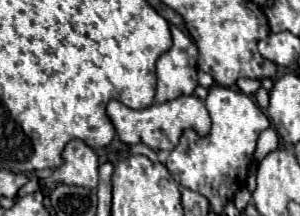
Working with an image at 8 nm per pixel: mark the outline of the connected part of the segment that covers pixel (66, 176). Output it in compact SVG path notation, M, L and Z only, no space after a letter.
M80 138L70 140L62 152L62 158L64 158L64 164L56 168L50 178L44 178L44 180L32 178L28 184L24 184L18 190L16 198L22 198L42 188L52 188L54 184L60 184L60 182L84 186L84 188L98 186L98 156L84 140Z

